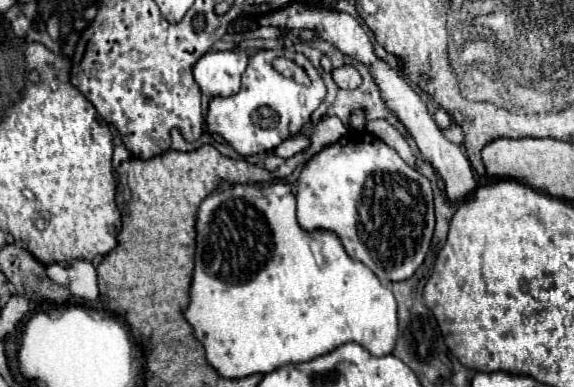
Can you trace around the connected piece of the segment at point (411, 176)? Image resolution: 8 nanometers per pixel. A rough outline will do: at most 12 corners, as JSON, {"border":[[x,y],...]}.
{"border":[[371,132],[307,160],[297,222],[381,282],[411,278],[431,184]]}

